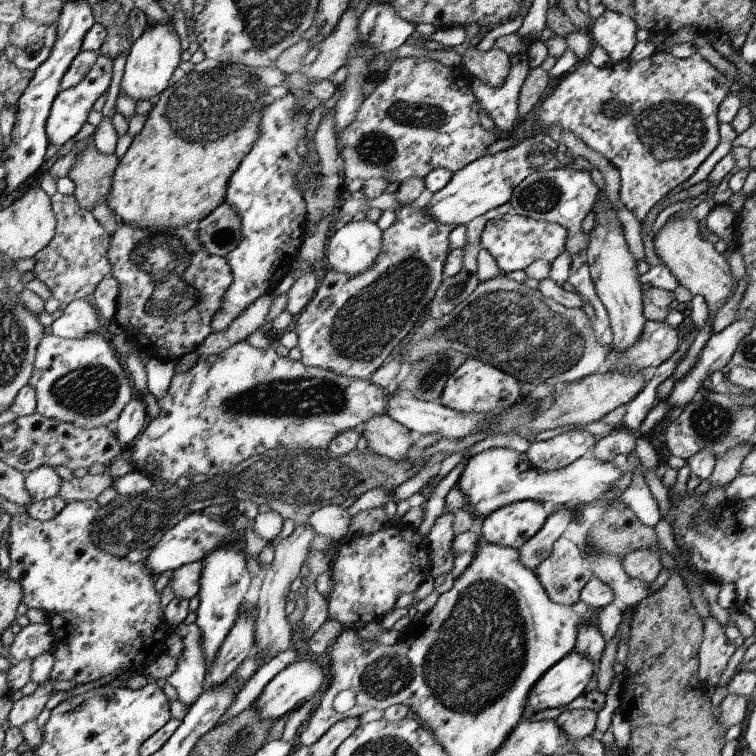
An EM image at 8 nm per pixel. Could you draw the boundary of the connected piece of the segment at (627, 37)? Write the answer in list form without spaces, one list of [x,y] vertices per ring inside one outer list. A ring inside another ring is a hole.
[[[606,9],[602,15],[593,20],[590,34],[598,46],[602,46],[609,56],[610,62],[629,58],[636,43],[636,32],[639,26],[630,16]]]

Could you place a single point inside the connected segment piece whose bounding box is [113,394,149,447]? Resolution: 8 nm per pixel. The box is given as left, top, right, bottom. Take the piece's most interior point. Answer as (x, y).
(133, 420)

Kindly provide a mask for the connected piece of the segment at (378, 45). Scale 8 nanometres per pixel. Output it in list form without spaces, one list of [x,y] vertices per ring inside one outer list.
[[[370,3],[357,24],[357,44],[365,43],[376,53],[386,53],[400,48],[416,26],[397,16],[386,3]]]

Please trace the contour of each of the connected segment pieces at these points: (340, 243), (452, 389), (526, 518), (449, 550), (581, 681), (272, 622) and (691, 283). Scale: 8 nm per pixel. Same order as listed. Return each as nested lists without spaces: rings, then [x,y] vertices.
[[[368,219],[350,221],[333,230],[325,248],[326,268],[352,276],[368,270],[379,255],[382,231]]]
[[[467,358],[450,378],[448,378],[440,402],[449,409],[461,413],[487,413],[499,412],[524,400],[520,395],[519,380],[512,375],[485,363],[480,359]]]
[[[518,501],[489,514],[481,528],[481,536],[492,544],[519,549],[538,532],[550,515],[546,504]]]
[[[447,513],[435,521],[430,533],[427,535],[429,540],[429,570],[432,572],[433,579],[436,576],[445,575],[451,572],[453,567],[453,538],[452,520],[454,515]]]
[[[576,651],[567,654],[532,686],[522,719],[529,719],[530,715],[538,711],[566,706],[577,699],[596,670],[595,663]]]
[[[296,524],[292,534],[287,538],[281,539],[275,544],[275,555],[271,564],[269,564],[268,570],[265,572],[265,577],[258,592],[256,598],[257,614],[258,614],[258,628],[256,628],[256,636],[258,641],[255,642],[254,652],[261,653],[263,657],[259,660],[261,664],[267,663],[275,656],[278,656],[280,652],[288,650],[294,641],[292,632],[295,631],[295,627],[292,627],[286,619],[286,612],[284,607],[288,600],[288,592],[290,592],[290,584],[296,580],[304,560],[307,559],[310,554],[310,542],[316,535],[315,530],[309,524]]]
[[[671,216],[660,230],[652,233],[653,246],[656,256],[663,261],[664,266],[670,269],[680,286],[688,288],[692,295],[704,296],[709,309],[715,310],[730,294],[735,281],[730,273],[726,257],[716,251],[713,240],[702,239],[698,235],[701,224],[692,218]]]

